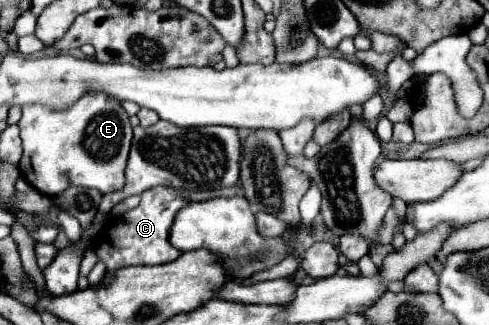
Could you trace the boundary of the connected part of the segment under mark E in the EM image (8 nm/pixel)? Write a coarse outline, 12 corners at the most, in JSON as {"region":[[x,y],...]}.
{"region":[[89,91],[25,105],[23,177],[43,195],[125,185],[133,129]]}

